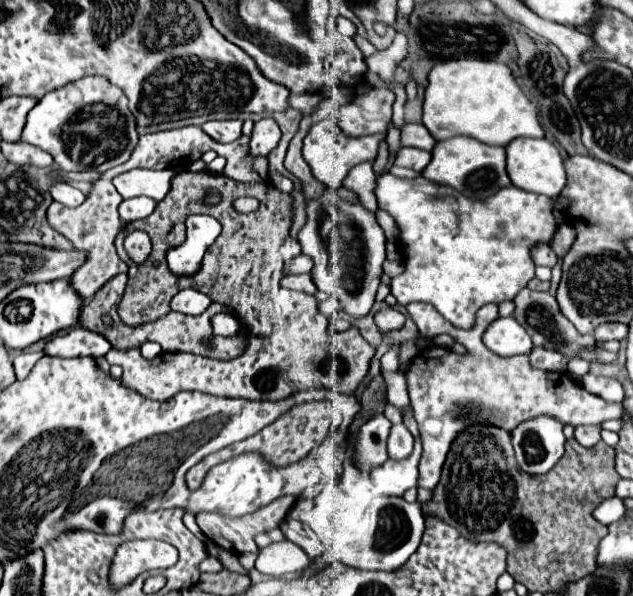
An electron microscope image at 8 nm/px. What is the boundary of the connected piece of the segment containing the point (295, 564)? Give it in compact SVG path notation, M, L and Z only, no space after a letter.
M284 539L260 549L256 559L256 569L270 577L280 577L284 573L298 573L310 565L310 557L292 541Z

